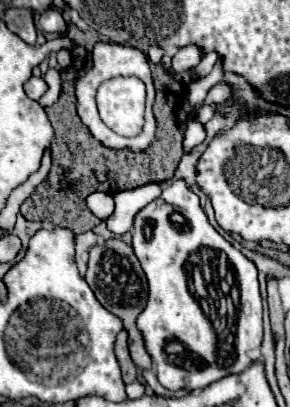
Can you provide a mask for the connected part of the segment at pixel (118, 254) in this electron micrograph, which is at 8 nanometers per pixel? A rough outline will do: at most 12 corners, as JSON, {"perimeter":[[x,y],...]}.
{"perimeter":[[113,236],[89,250],[87,284],[123,320],[133,362],[153,360],[137,328],[147,302],[133,248]]}

